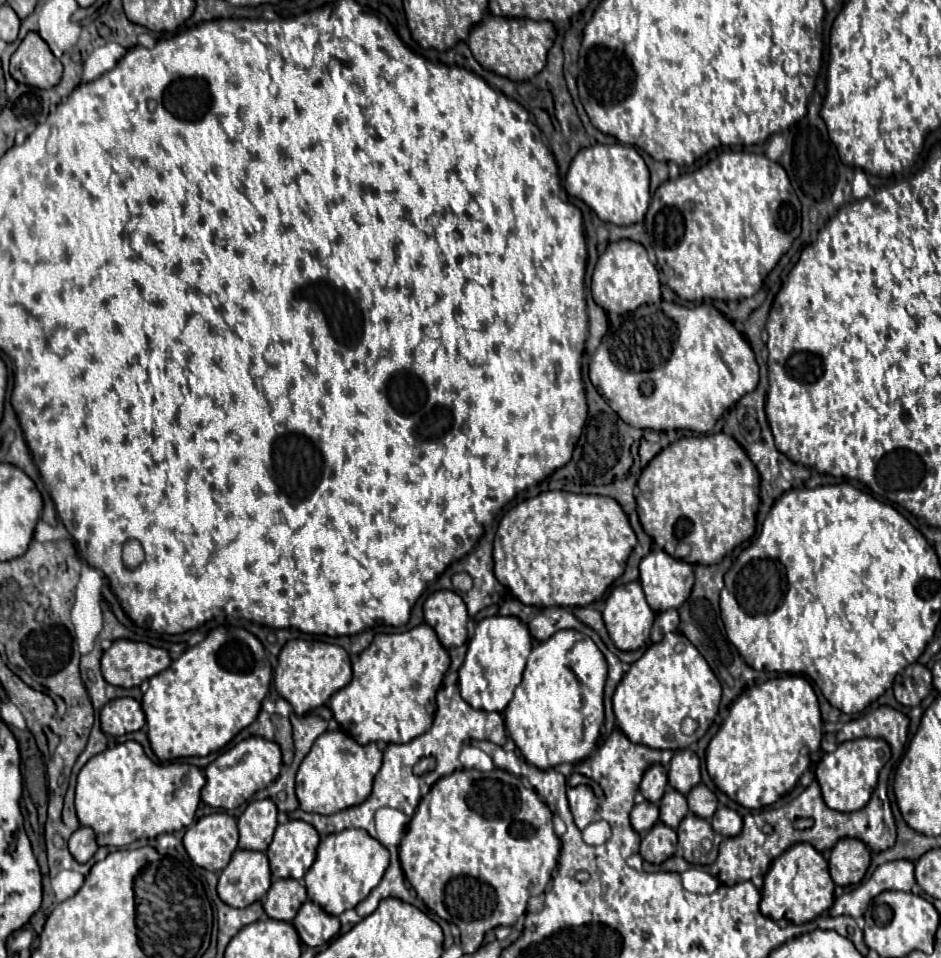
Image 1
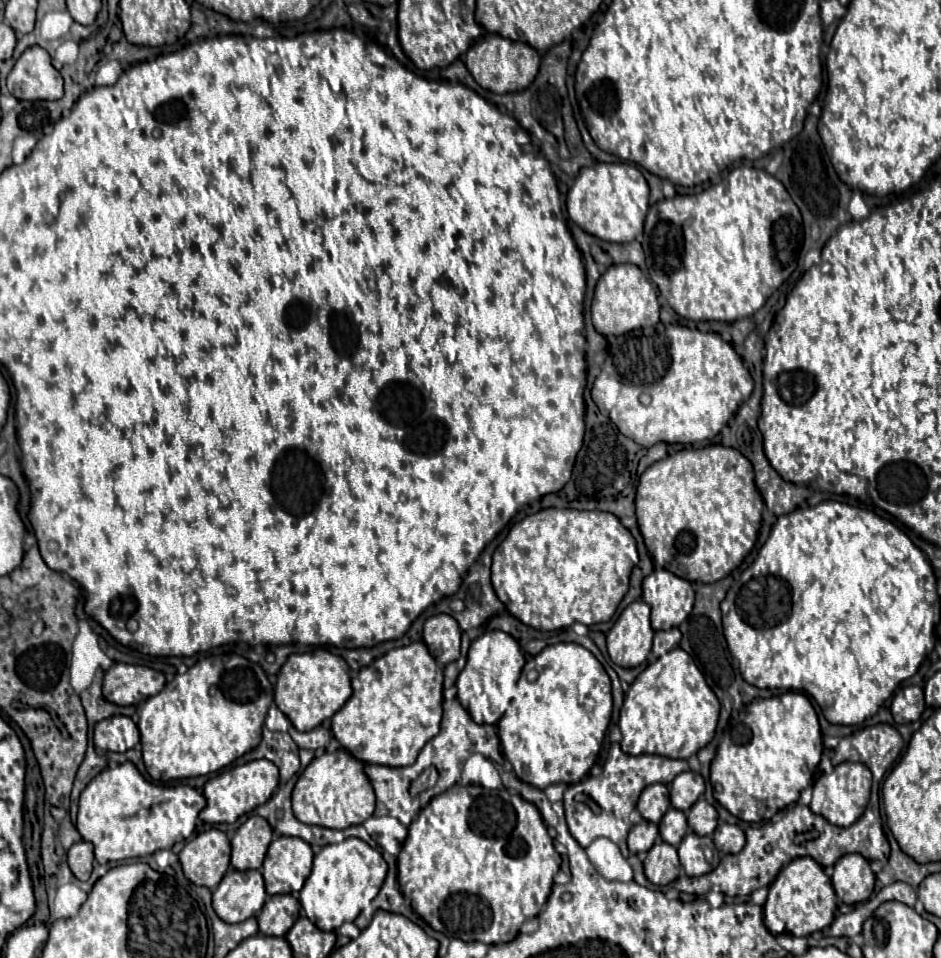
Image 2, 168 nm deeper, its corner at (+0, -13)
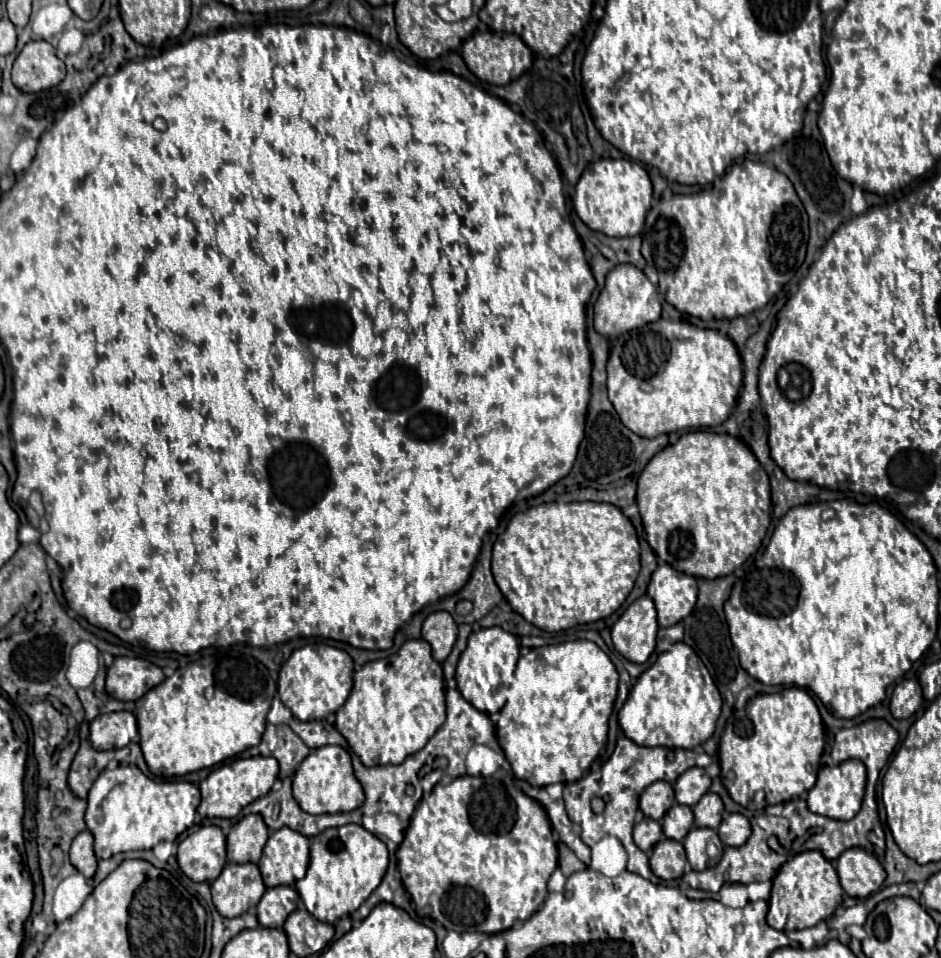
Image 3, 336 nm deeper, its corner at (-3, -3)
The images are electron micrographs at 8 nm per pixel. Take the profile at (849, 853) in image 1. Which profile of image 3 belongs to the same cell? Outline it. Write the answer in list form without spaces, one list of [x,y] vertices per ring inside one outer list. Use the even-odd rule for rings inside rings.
[[[849,848],[837,858],[837,874],[843,890],[853,898],[867,898],[885,880],[885,870],[879,860],[861,848]]]

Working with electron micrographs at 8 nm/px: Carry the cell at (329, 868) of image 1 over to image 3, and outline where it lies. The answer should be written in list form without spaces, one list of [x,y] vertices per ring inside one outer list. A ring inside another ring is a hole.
[[[345,824],[345,826],[337,826],[337,828],[327,828],[311,838],[309,868],[307,868],[305,876],[295,882],[295,890],[299,892],[307,912],[313,918],[333,924],[335,918],[343,918],[347,914],[353,914],[367,900],[367,896],[379,886],[379,882],[383,880],[383,874],[387,870],[387,862],[389,862],[387,856],[389,856],[387,846],[359,824]]]

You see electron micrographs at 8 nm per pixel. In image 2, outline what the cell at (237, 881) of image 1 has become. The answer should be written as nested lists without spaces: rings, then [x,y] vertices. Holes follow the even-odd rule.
[[[230,868],[212,894],[214,912],[230,924],[256,916],[268,894],[260,870]]]

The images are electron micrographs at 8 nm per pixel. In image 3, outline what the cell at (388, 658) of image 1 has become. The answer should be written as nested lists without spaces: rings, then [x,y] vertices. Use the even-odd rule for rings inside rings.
[[[407,640],[399,652],[389,658],[367,662],[353,676],[353,690],[347,702],[337,710],[335,728],[345,736],[349,748],[361,758],[365,766],[401,764],[407,756],[419,752],[437,728],[445,722],[445,684],[441,664],[433,660],[431,648],[425,640]]]

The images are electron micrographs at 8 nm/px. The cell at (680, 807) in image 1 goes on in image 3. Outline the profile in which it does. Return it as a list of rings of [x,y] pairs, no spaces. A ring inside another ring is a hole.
[[[673,804],[671,810],[663,816],[661,826],[667,838],[681,842],[693,828],[693,810],[683,804]]]

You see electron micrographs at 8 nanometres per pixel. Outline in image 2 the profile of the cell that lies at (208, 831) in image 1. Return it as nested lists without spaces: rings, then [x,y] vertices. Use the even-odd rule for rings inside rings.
[[[212,828],[190,840],[178,856],[188,880],[214,890],[230,868],[230,852],[228,836]]]

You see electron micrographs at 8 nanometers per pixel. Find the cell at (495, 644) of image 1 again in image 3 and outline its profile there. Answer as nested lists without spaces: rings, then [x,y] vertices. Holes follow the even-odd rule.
[[[481,628],[479,632],[473,632],[467,640],[467,648],[461,654],[461,660],[457,664],[457,688],[463,694],[463,698],[473,704],[479,712],[487,712],[487,714],[495,714],[501,710],[501,706],[505,702],[499,702],[503,696],[497,694],[499,690],[503,690],[505,678],[513,676],[515,664],[519,660],[519,642],[513,634],[505,632],[503,628]]]

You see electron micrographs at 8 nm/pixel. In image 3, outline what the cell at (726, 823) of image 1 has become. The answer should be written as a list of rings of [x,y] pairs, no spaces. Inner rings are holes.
[[[725,814],[717,834],[725,846],[743,846],[751,836],[751,826],[743,814]]]

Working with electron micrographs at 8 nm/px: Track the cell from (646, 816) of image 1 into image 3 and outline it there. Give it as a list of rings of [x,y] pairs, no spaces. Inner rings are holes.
[[[643,818],[639,824],[635,824],[633,828],[633,840],[635,844],[647,852],[651,850],[659,840],[663,838],[663,830],[661,830],[661,824],[657,820],[651,820],[651,818]]]

